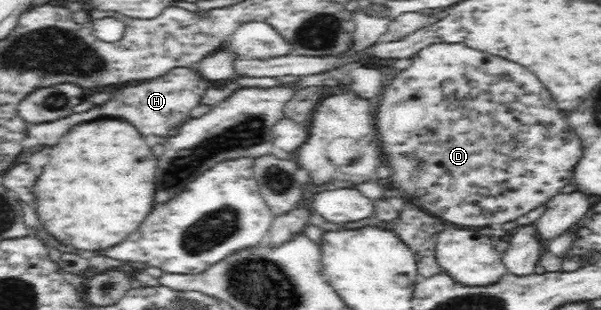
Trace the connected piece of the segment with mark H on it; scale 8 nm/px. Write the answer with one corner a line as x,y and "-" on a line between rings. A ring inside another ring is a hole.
174,68
168,74
160,76
160,78
152,78
152,80
142,80
134,86
124,86
124,88
116,88
110,92
110,100
94,106
82,114
70,114
68,118
58,118
54,122
42,122
36,124
28,130
30,136
38,138
38,144
44,146
52,146
56,144
72,126
82,124
82,122
92,122
92,120
100,120
100,118
118,118
124,122
130,122
136,132
140,136
169,136
175,131
180,124
189,119
189,112
195,106
200,104
202,96
206,94
206,90
212,88
212,81
198,76
194,69
190,68

